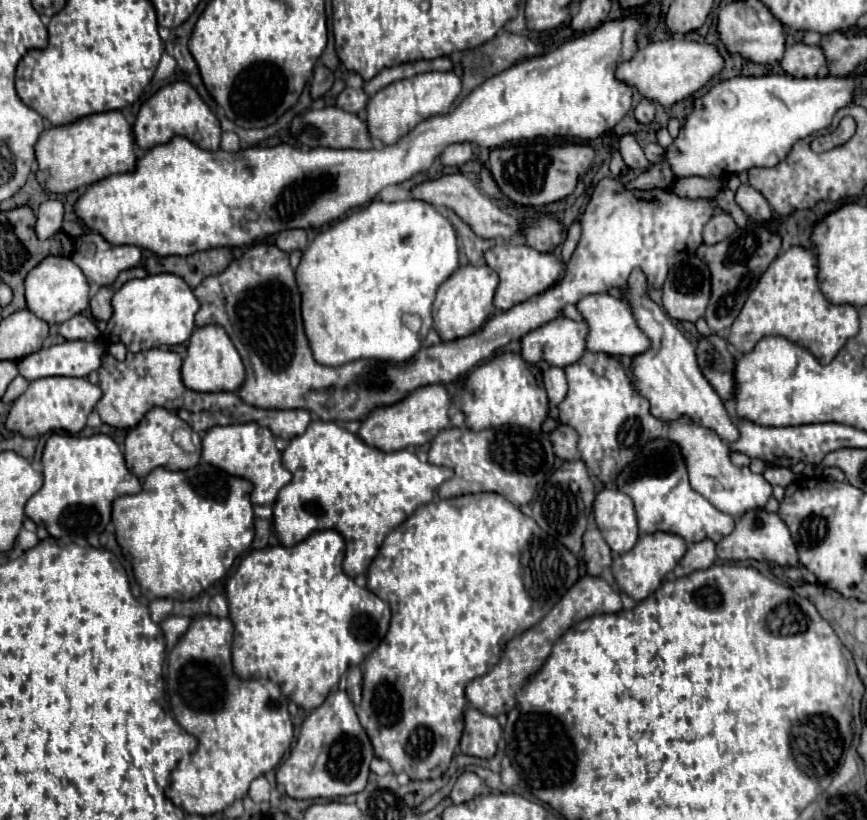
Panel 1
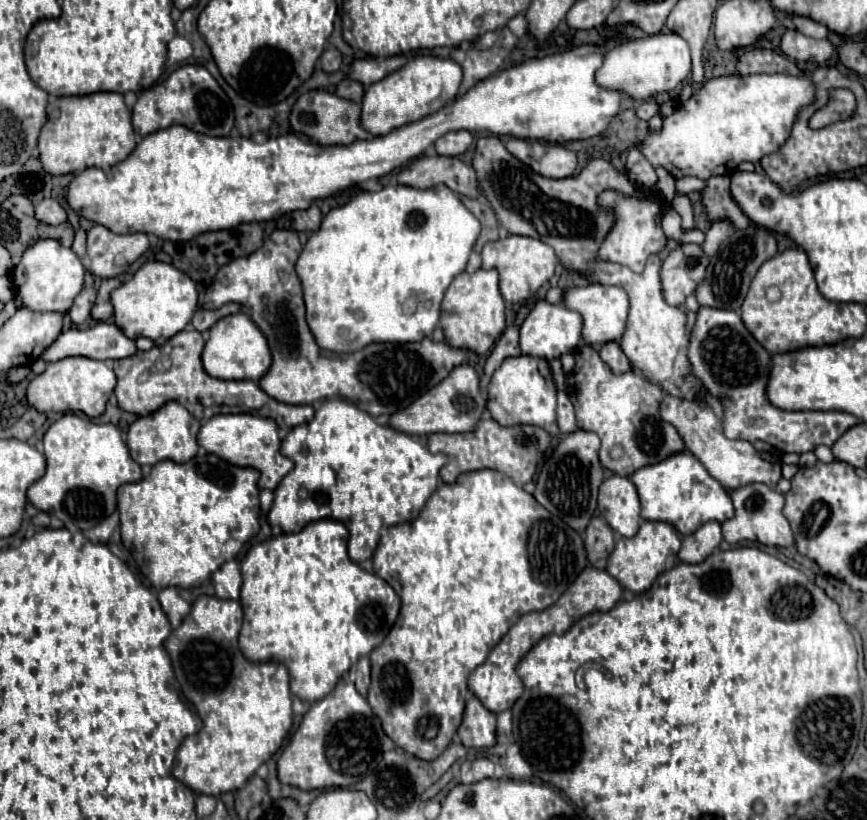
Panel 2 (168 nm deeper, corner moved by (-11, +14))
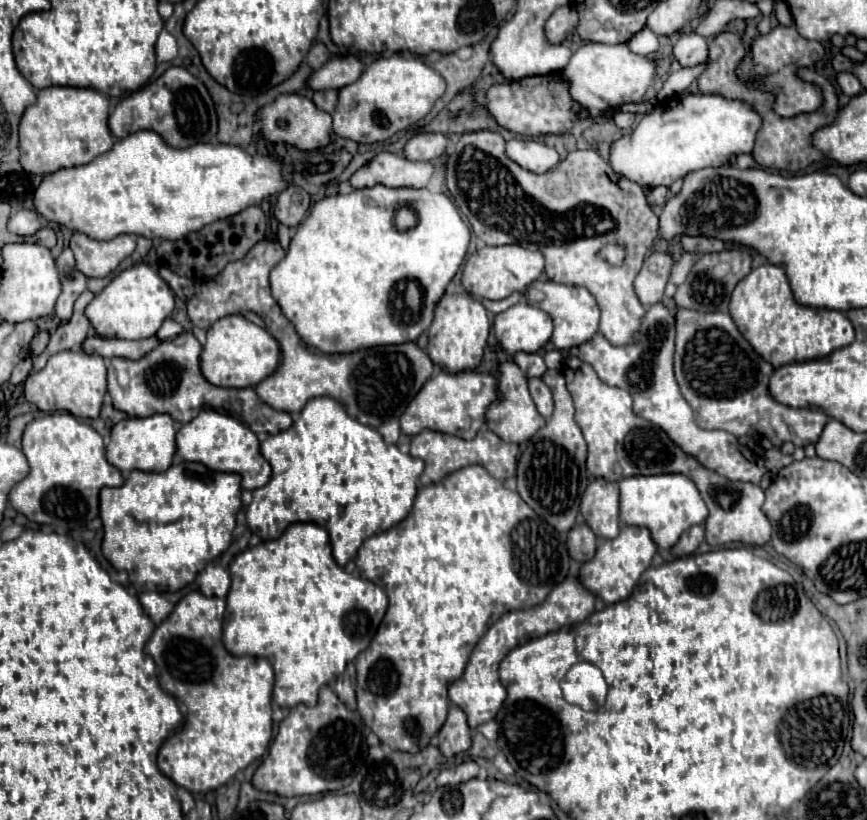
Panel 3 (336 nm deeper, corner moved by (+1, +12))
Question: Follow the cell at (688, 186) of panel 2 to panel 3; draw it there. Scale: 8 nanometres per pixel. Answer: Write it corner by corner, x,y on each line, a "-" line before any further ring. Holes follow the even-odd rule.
657,186
657,188
651,188
651,190
645,192
645,200
653,208
661,206
665,202
665,198
667,198
667,188
665,186

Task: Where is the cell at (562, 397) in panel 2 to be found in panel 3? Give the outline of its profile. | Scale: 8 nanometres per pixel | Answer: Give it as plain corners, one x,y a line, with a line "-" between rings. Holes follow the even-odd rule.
529,378
527,384
529,384
529,392
531,392
531,398
533,398
537,410
541,412
541,416
549,418
553,414
553,392
551,392
551,388
541,378

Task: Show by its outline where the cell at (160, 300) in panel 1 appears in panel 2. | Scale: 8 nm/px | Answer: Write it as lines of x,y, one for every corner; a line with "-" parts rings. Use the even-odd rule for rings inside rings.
145,262
131,280
123,282
111,292
115,308
115,324
123,330
127,338
149,338
159,342
161,338
169,340
173,334
181,332
197,312
199,292
195,282
173,264
165,262

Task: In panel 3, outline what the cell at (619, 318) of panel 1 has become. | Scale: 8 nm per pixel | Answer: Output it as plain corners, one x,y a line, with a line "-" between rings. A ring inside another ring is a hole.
537,280
525,290
525,298
531,306
537,306
551,316
551,320
553,320
551,342
555,344
557,350
567,350
567,348
583,344
599,328
597,302
589,294
589,290
583,288
583,286
565,286
565,284
557,284
557,282
551,282
551,280
547,280
547,282

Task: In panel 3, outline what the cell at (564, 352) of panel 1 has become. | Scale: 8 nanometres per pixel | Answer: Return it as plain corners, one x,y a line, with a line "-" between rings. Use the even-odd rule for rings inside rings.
519,302
493,318
493,332
505,354
537,352
553,332
553,322
545,312

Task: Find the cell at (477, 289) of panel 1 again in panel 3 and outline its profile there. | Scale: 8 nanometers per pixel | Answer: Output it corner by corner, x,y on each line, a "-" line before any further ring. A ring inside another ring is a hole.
445,294
437,308
435,318
429,326
429,346
427,354
435,366
441,366
445,372
463,372
463,370
475,370
481,364
487,338
489,338
489,316
483,304
473,298
471,294

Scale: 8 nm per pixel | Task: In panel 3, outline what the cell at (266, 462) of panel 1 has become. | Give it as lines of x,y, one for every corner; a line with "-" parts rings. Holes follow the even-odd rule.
203,410
189,424
181,426
175,438
177,454
187,462
201,462
217,472
235,472
241,476
241,484
245,490
261,488
271,478
269,462
259,454
259,440
255,434
243,426
237,418
219,414
215,410

